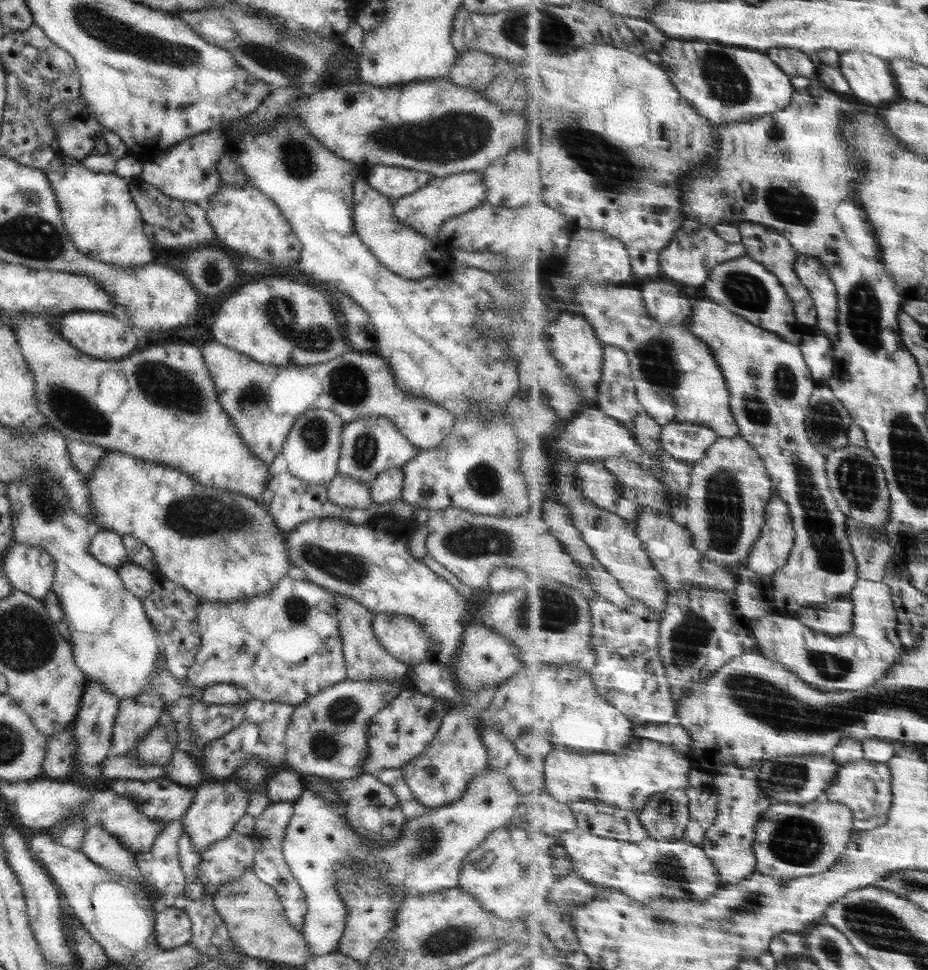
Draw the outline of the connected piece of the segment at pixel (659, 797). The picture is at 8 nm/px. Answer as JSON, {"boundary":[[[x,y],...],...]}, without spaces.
{"boundary":[[[688,788],[656,793],[640,813],[640,822],[650,831],[650,837],[660,841],[686,838],[691,820]]]}

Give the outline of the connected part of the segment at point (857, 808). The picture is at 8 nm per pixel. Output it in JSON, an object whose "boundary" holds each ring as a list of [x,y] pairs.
{"boundary":[[[867,758],[863,761],[840,764],[838,780],[826,790],[825,800],[846,803],[856,813],[856,828],[863,831],[876,830],[888,824],[894,806],[894,775],[889,763],[874,762]]]}

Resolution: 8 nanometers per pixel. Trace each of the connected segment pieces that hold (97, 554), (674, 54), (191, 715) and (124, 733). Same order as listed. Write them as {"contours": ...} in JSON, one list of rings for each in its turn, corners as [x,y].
{"contours":[[[[94,529],[89,552],[105,566],[118,568],[129,562],[122,535],[116,532]]],[[[671,39],[660,55],[661,64],[684,97],[694,102],[706,120],[721,127],[779,113],[792,104],[798,91],[793,77],[760,50],[702,39]]],[[[196,701],[188,709],[188,728],[196,738],[196,748],[220,738],[244,719],[244,703],[238,705],[205,704]]],[[[152,690],[148,691],[119,702],[110,753],[128,756],[136,748],[136,744],[156,726],[165,707],[159,695],[153,694]]]]}

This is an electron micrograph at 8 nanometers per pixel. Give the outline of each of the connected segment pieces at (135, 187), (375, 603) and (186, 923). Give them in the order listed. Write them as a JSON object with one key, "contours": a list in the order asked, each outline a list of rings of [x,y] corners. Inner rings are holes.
{"contours":[[[[139,177],[128,179],[128,190],[136,208],[141,212],[143,223],[153,226],[153,234],[160,248],[174,250],[181,246],[214,242],[214,227],[208,223],[204,205],[176,200],[155,186],[144,183]]],[[[378,516],[375,520],[370,520],[363,525],[348,524],[345,520],[342,526],[346,534],[340,540],[326,542],[318,534],[322,522],[328,522],[328,517],[310,518],[294,526],[285,536],[291,562],[306,573],[306,580],[327,588],[330,592],[346,594],[373,613],[402,614],[416,620],[430,640],[428,661],[447,667],[452,666],[452,662],[456,660],[456,652],[462,646],[462,634],[466,628],[464,622],[470,616],[470,606],[468,600],[458,593],[452,584],[413,556],[408,547],[408,538],[417,531],[419,523],[404,516],[400,520],[390,516],[384,518]]],[[[169,907],[155,915],[155,934],[160,947],[171,949],[188,945],[192,937],[192,921],[179,907]]]]}

